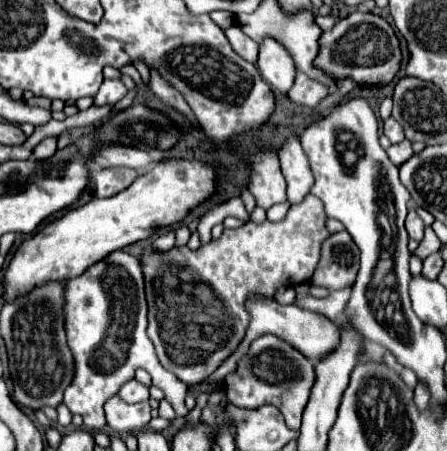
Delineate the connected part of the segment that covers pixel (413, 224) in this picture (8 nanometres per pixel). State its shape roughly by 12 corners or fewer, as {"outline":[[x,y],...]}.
{"outline":[[409,209],[405,227],[411,239],[421,241],[423,221]]}

